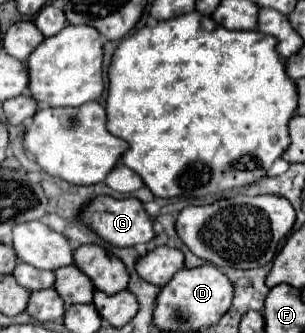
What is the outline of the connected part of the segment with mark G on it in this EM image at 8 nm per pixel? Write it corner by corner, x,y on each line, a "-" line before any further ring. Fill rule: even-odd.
97,196
81,214
81,220
87,222
103,240
111,242
113,246
135,246
135,244
147,244
155,238
153,232
153,218
145,212
143,202
137,198
111,198
111,196

